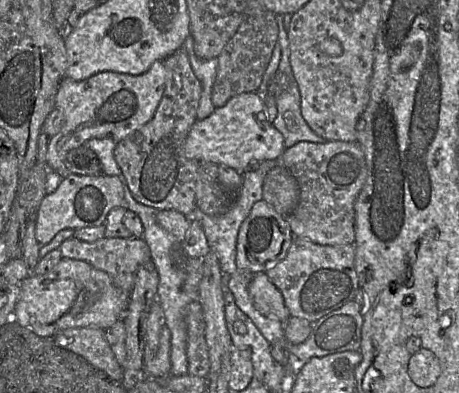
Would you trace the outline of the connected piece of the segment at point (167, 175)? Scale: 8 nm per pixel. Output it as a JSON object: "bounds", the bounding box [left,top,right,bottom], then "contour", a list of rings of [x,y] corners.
{"bounds":[114,48,203,217],"contour":[[[180,48],[164,60],[166,87],[153,118],[116,143],[114,158],[133,198],[157,210],[176,210],[191,217],[196,210],[196,181],[200,162],[185,155],[185,142],[197,119],[203,91],[187,52]]]}

